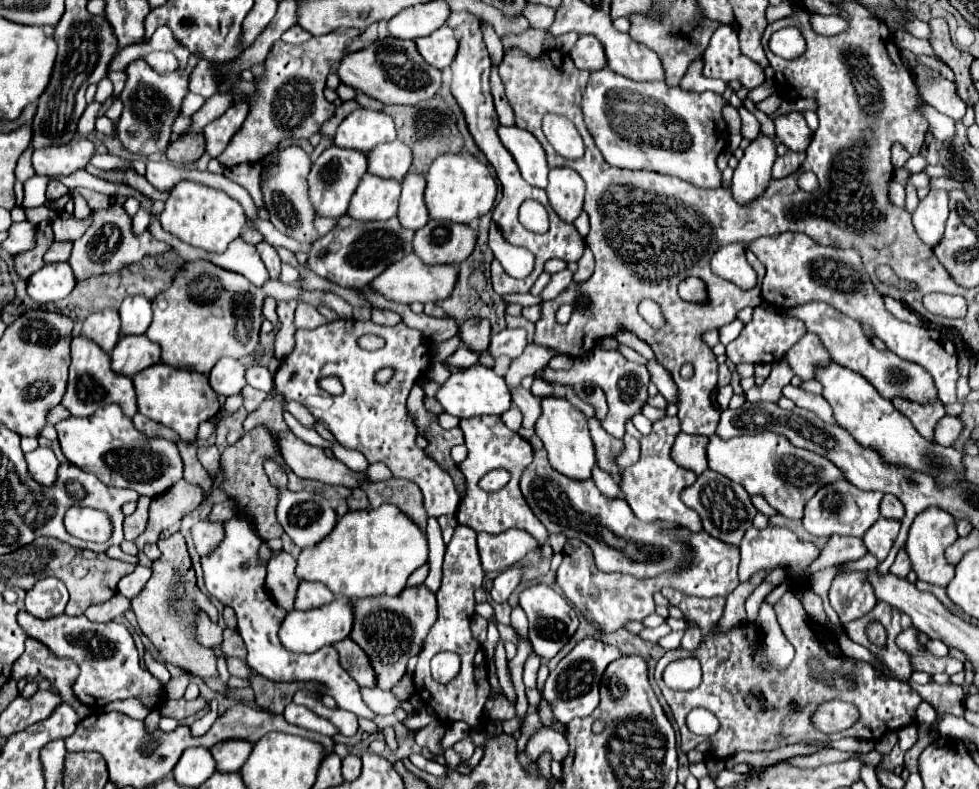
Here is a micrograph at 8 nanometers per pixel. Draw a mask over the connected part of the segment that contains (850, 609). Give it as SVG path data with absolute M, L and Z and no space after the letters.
M863 572L841 574L833 580L828 598L833 605L841 604L841 620L861 618L863 612L869 612L867 601L877 601L871 584Z

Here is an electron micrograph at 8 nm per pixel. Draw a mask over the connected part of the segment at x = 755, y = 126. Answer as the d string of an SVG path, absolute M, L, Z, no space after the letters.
M741 108L741 110L739 110L739 115L742 121L742 137L755 140L761 131L759 121L751 112L749 112L749 110L745 110L745 108Z

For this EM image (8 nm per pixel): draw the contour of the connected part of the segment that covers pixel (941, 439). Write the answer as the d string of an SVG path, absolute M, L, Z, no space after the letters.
M945 416L941 418L941 422L937 422L937 430L935 430L935 442L943 444L943 446L953 446L955 438L959 436L963 424L961 420L953 418L953 416Z

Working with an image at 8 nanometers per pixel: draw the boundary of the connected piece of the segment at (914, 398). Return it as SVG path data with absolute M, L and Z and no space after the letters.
M811 302L807 306L797 306L793 310L787 310L787 314L803 320L807 330L815 332L821 338L821 342L829 350L831 358L839 366L849 368L849 370L861 374L863 378L867 378L877 388L877 392L883 394L885 398L889 398L889 400L891 398L909 398L911 402L935 402L935 400L939 400L933 376L929 376L927 370L921 370L921 366L917 366L913 362L905 362L903 358L899 358L891 350L877 350L865 338L861 326L855 320L833 310L831 306L827 306L823 302Z

